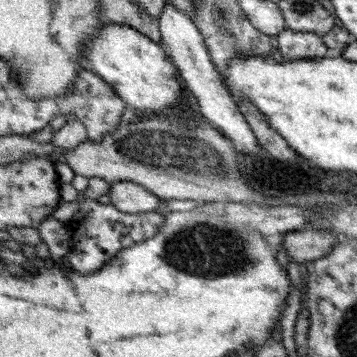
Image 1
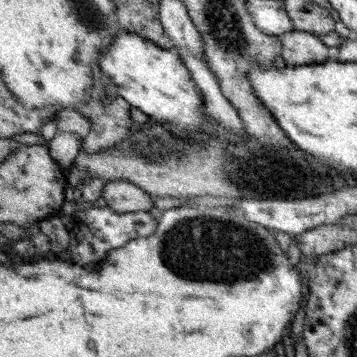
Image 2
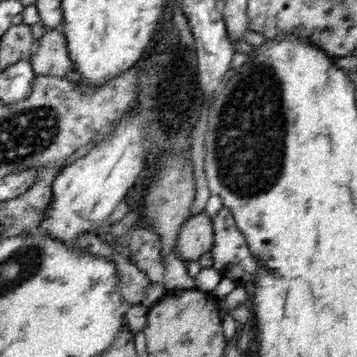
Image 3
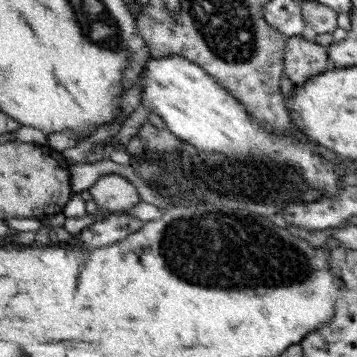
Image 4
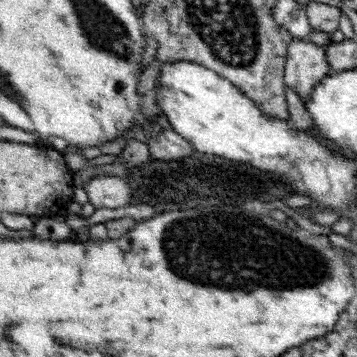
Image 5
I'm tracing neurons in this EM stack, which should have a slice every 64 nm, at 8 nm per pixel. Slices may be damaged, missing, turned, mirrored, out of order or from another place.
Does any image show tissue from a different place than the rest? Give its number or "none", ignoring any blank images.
none

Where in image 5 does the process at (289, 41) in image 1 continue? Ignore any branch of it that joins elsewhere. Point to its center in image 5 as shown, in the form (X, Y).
(308, 65)

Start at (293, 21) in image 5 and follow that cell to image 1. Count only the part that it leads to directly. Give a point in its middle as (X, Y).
(265, 15)

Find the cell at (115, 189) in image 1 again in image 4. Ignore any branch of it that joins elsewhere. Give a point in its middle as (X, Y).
(115, 193)

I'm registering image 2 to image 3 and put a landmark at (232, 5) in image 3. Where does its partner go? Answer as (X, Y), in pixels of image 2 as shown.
(351, 234)

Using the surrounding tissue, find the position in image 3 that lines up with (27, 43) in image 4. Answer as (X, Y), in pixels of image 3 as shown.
(45, 332)

